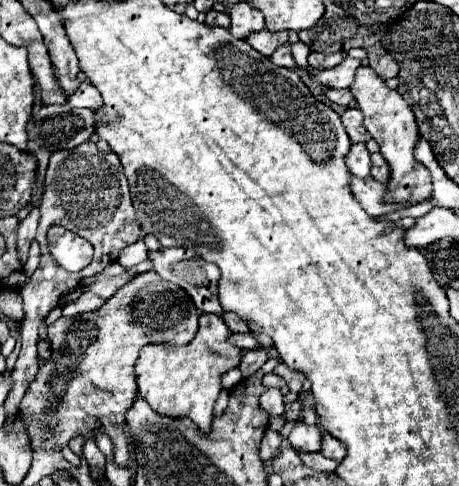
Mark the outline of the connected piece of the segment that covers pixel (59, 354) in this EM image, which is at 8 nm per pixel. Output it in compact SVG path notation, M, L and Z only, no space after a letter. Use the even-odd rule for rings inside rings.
M144 272L136 276L132 282L122 286L106 304L92 314L84 314L78 318L60 318L48 326L48 342L52 346L52 358L40 366L36 378L30 382L28 392L20 404L24 430L30 438L32 450L48 448L48 450L62 450L74 436L82 436L84 440L94 436L96 426L102 428L104 434L112 440L114 450L114 464L126 468L130 462L130 440L124 432L125 416L134 404L134 394L137 391L136 378L132 376L132 368L136 364L136 356L142 346L146 344L168 344L168 346L184 346L188 344L198 330L198 310L194 308L192 300L184 294L184 290L172 282L160 280L156 272ZM178 308L178 318L166 324L170 312Z

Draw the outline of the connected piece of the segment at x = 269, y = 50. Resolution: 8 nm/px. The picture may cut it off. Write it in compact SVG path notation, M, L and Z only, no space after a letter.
M264 30L264 32L256 32L256 36L250 36L246 42L248 42L254 50L258 50L260 54L272 56L278 46L282 46L282 44L288 42L288 32L276 32L276 34L274 34L274 32Z

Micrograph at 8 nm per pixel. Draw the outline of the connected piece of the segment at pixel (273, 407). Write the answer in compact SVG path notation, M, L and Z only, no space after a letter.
M268 388L260 398L260 408L270 412L270 416L282 416L284 414L282 392L278 388Z

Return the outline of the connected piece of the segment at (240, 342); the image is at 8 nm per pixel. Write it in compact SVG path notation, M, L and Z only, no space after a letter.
M248 332L248 334L232 334L232 336L228 338L228 342L234 344L234 346L238 346L240 350L254 350L254 348L260 346L252 332Z

